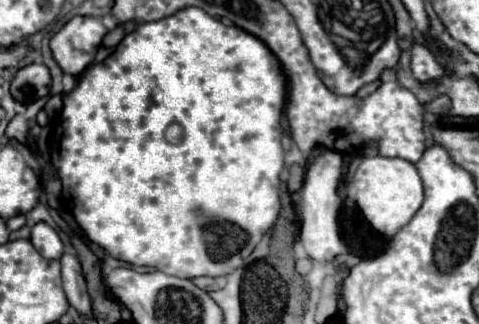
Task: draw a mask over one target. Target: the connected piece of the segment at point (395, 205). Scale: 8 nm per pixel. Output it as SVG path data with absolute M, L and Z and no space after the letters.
M364 155L354 175L354 187L358 189L356 203L360 211L364 213L368 223L386 237L394 237L398 229L402 229L414 217L414 213L420 209L424 199L422 181L414 163L398 157L390 159L382 155L374 155L374 157Z

